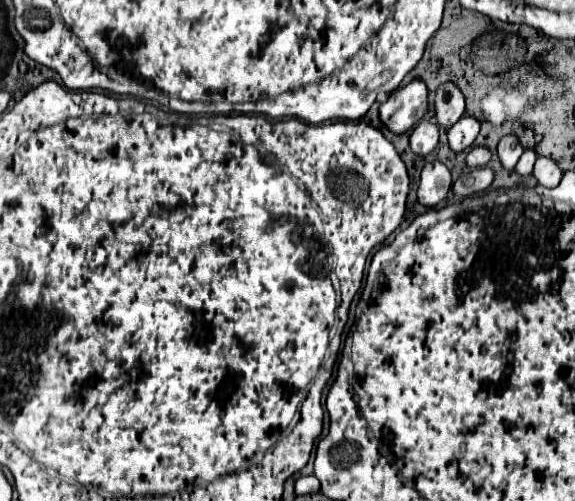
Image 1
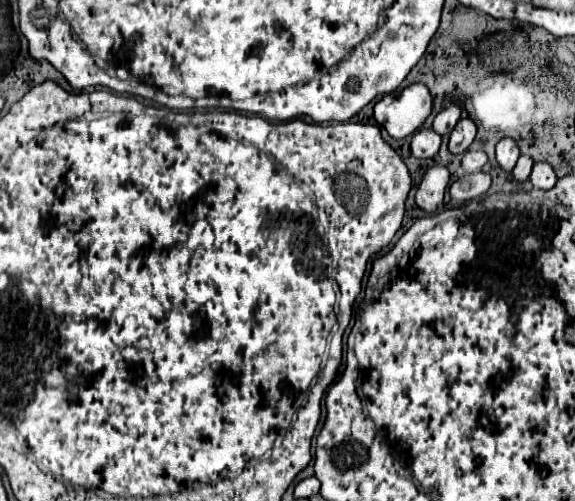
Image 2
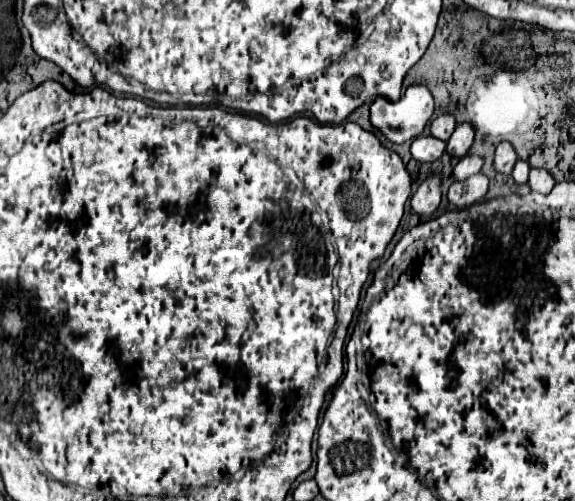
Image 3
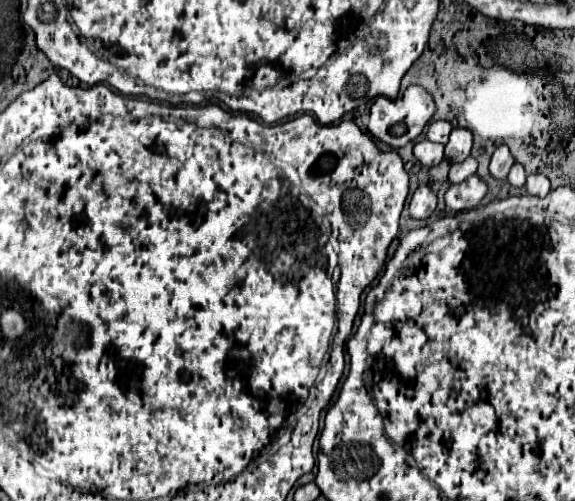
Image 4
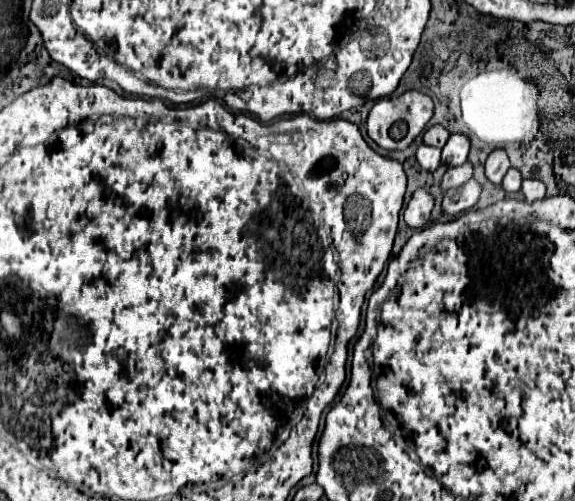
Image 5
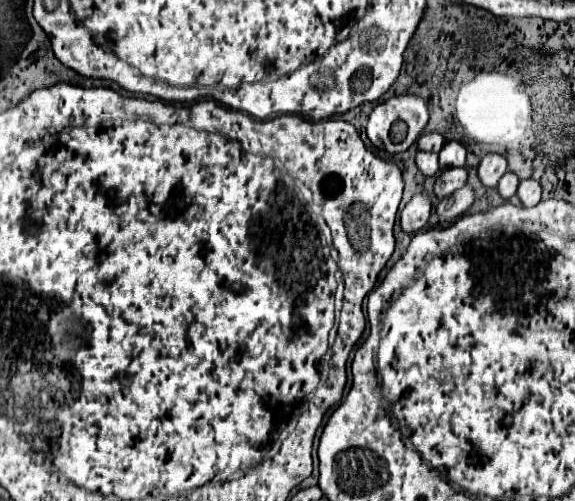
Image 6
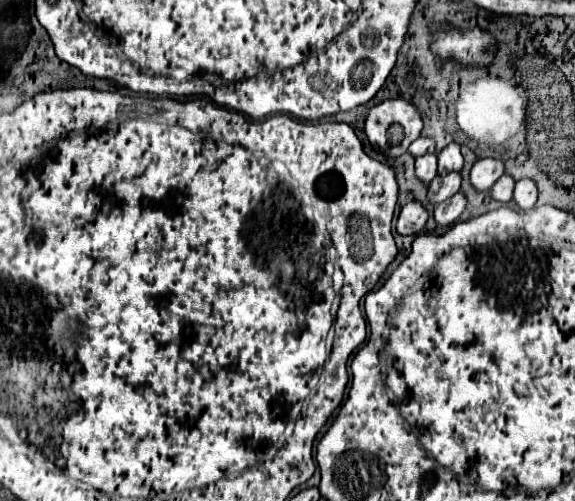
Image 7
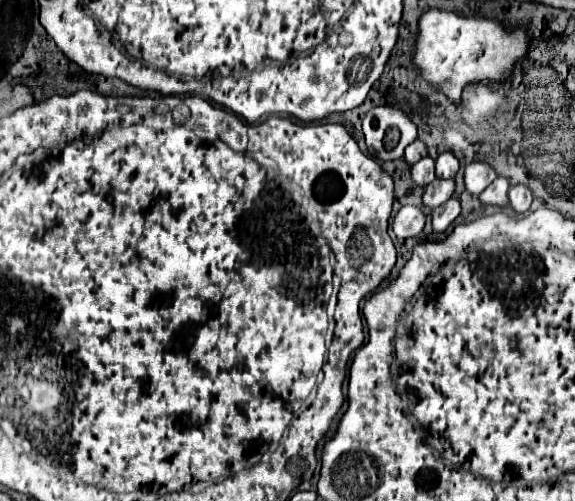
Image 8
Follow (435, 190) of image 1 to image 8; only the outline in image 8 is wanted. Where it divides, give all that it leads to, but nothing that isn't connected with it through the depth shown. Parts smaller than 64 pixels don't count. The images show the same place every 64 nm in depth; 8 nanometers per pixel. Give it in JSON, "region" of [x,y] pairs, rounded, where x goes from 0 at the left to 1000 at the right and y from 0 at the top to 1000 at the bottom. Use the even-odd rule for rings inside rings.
{"region":[[[699,411],[685,435],[682,459],[692,475],[713,475],[727,471],[737,459],[741,431],[727,411]]]}

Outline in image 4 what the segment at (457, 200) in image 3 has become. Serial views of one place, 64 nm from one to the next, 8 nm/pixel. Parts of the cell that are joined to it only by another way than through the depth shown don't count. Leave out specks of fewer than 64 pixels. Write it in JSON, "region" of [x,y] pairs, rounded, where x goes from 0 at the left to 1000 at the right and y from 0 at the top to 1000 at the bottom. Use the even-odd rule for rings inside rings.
{"region":[[[828,347],[807,359],[803,367],[786,367],[776,383],[776,411],[790,423],[803,423],[814,415],[824,415],[835,407],[835,399],[845,391],[845,363],[831,355]]]}

